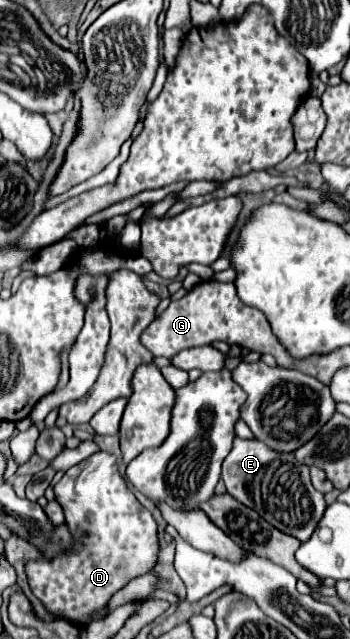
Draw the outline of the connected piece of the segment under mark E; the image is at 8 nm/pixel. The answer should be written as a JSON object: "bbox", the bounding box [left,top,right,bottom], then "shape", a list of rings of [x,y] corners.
{"bbox":[222,437,326,541],"shape":[[[234,437],[232,451],[222,463],[222,479],[236,501],[254,509],[270,525],[300,541],[308,541],[326,509],[324,495],[310,483],[308,467],[296,461],[292,453],[276,453],[256,439]]]}

